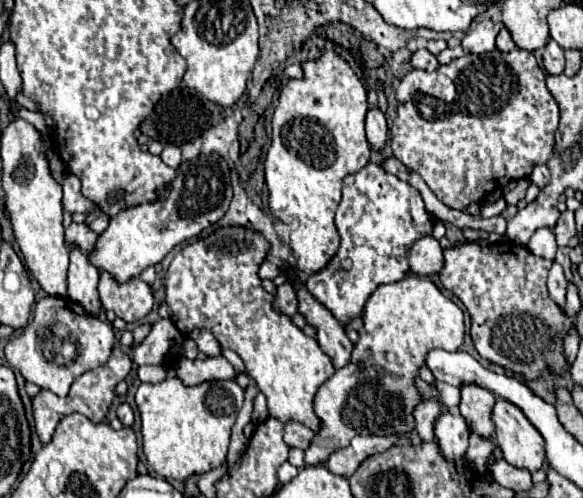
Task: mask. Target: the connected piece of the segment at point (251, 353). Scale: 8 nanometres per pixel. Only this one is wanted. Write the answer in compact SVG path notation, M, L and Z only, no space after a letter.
M219 227L173 257L165 271L165 301L179 331L209 329L221 347L233 349L243 359L247 373L267 397L271 417L281 423L299 421L317 433L321 419L313 411L313 397L335 369L313 337L295 327L291 317L273 309L273 295L261 287L257 275L267 249L267 239L255 231Z

